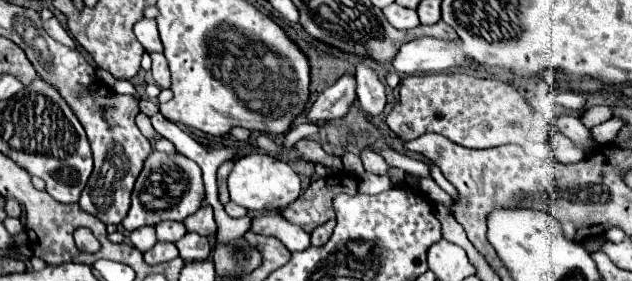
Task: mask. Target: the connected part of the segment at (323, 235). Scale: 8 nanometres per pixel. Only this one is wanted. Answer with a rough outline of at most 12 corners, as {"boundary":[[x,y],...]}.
{"boundary":[[336,221],[312,231],[312,245],[320,247],[330,239]]}

